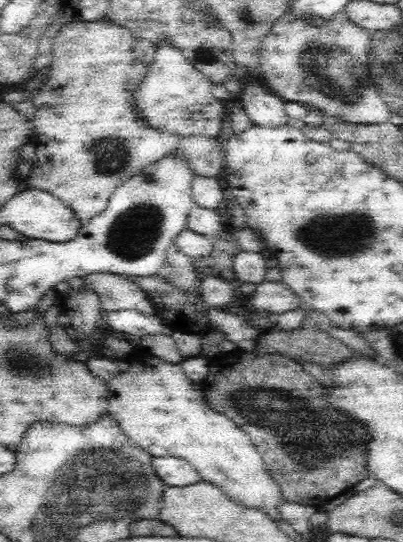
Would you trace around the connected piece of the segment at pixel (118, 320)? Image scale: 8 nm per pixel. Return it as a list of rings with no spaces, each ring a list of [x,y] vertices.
[[[122,309],[122,311],[109,311],[106,313],[106,321],[116,332],[131,335],[135,339],[142,336],[163,334],[171,337],[173,332],[160,318],[160,316],[142,315],[134,309]]]

